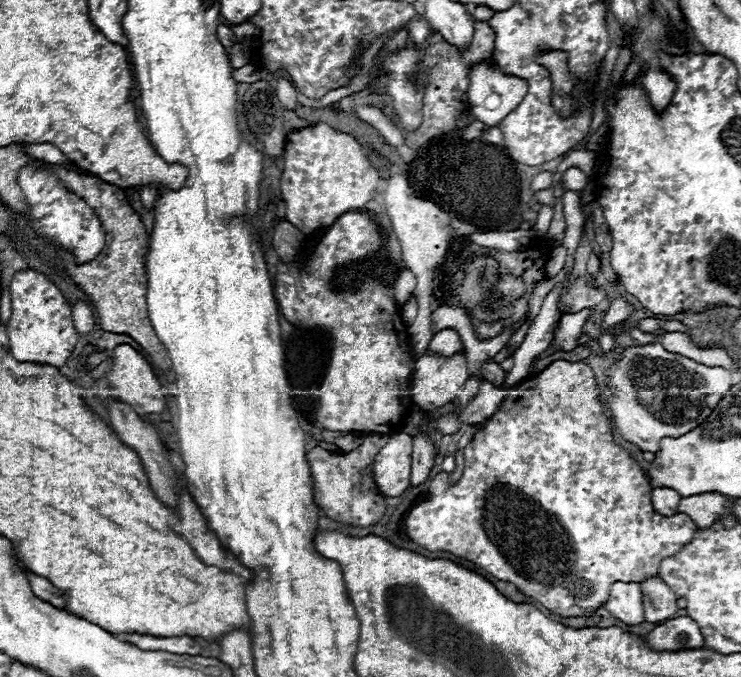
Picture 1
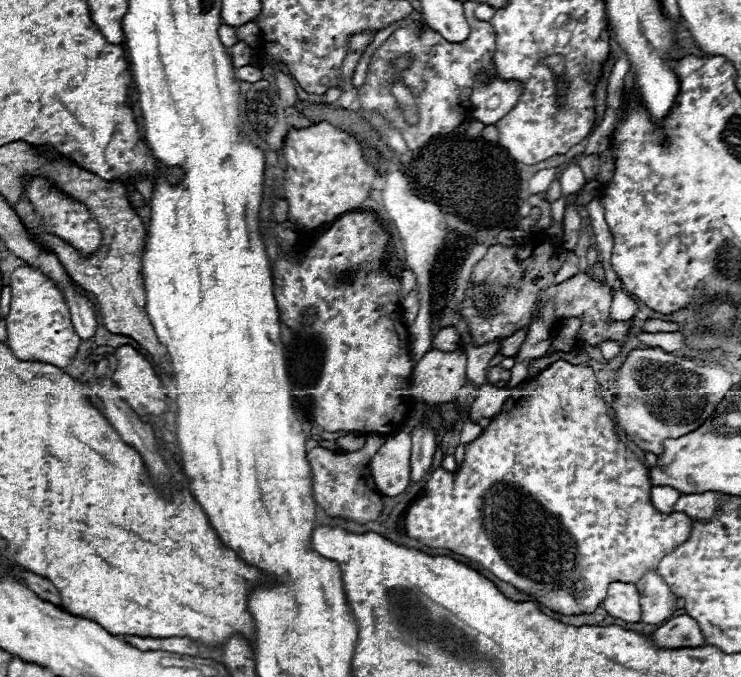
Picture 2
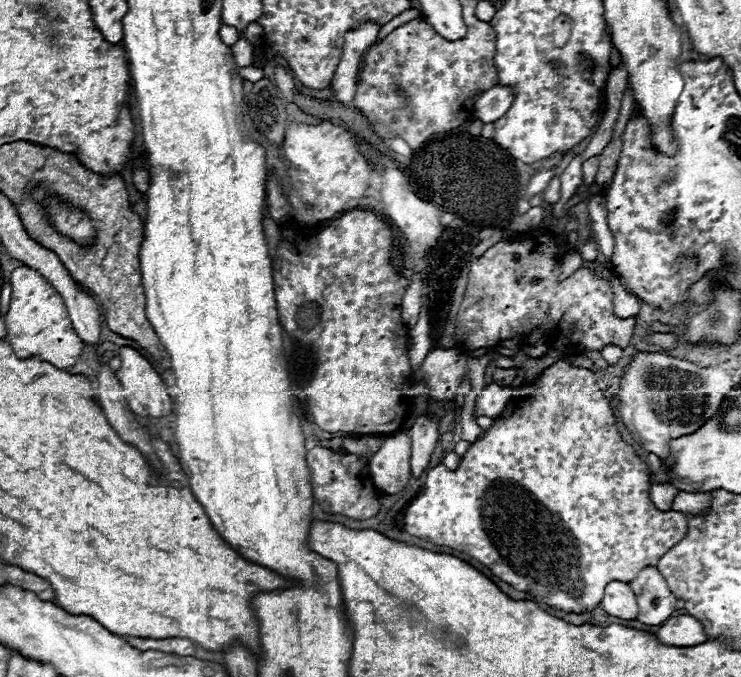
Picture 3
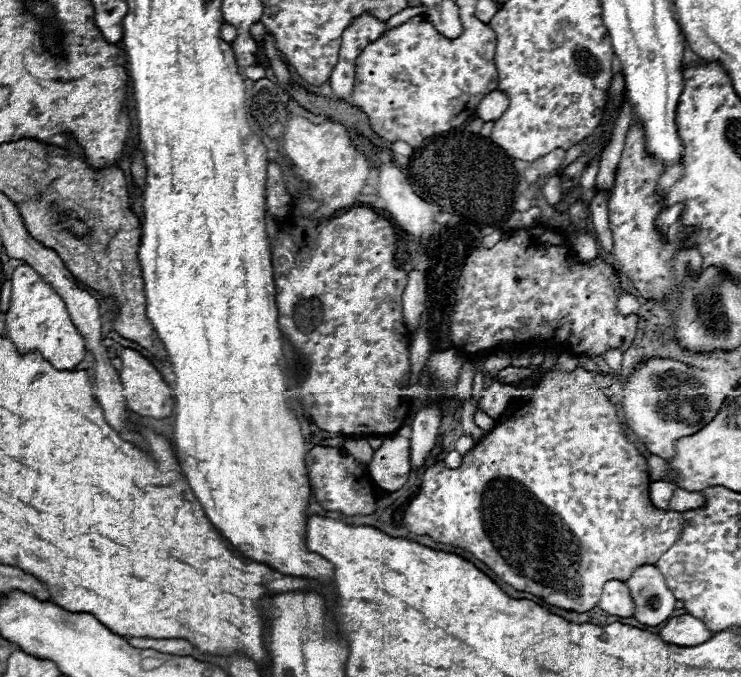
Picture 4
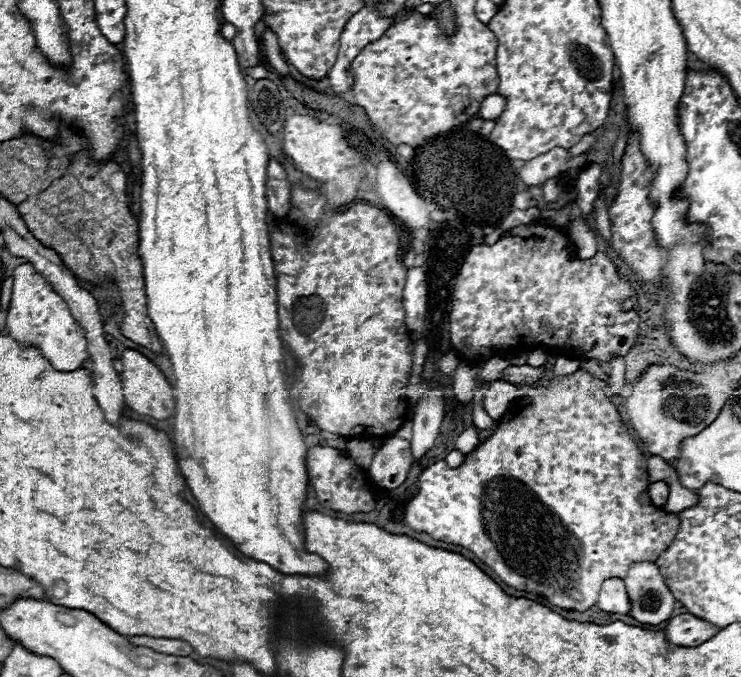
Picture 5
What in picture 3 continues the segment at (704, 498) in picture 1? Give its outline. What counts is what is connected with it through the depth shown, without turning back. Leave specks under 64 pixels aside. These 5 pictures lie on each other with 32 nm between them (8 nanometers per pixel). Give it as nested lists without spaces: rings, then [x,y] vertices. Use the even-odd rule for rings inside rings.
[[[678,490],[678,496],[674,498],[674,504],[670,506],[676,512],[704,512],[710,508],[710,496],[704,492],[682,492]]]

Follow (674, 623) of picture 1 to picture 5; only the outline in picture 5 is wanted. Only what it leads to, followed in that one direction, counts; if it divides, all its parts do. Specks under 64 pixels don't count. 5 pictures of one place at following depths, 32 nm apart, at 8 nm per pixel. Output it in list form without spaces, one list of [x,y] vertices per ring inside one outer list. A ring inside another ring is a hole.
[[[680,614],[670,620],[666,628],[666,636],[672,644],[678,646],[698,646],[710,640],[720,628],[714,628],[710,622],[694,616],[694,614]]]

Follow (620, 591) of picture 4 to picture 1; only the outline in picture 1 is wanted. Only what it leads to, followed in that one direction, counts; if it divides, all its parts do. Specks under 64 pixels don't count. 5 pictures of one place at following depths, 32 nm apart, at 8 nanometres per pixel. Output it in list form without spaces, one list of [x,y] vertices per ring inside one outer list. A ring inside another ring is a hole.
[[[614,582],[604,608],[618,620],[626,624],[644,622],[642,592],[636,582]]]

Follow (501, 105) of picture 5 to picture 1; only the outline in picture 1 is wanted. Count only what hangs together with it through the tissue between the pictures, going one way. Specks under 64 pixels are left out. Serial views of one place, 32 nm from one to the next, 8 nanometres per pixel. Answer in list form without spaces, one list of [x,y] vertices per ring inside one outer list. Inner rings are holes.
[[[492,62],[492,68],[482,64],[470,72],[470,112],[486,126],[496,126],[506,118],[520,104],[524,94],[526,80],[504,76],[496,62]]]

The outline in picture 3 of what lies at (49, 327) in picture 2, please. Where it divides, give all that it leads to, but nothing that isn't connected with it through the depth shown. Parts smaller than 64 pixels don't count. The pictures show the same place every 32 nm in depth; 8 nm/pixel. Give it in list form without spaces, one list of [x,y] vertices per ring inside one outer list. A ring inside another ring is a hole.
[[[18,266],[10,276],[10,284],[12,284],[12,300],[10,310],[6,314],[6,332],[8,332],[6,338],[10,340],[14,352],[20,358],[40,356],[42,360],[50,362],[60,370],[74,366],[82,354],[84,342],[72,328],[62,296],[56,294],[50,282],[46,282],[36,270],[28,266]]]

